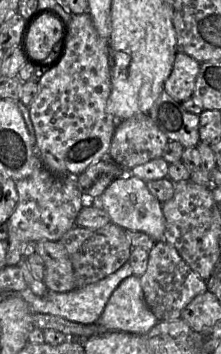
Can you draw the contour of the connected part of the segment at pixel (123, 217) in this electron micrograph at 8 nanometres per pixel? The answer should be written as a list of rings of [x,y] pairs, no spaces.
[[[134,175],[115,178],[105,191],[94,200],[94,206],[103,208],[110,216],[112,223],[126,229],[148,234],[156,242],[164,239],[165,218],[161,203],[149,191],[146,181]]]

